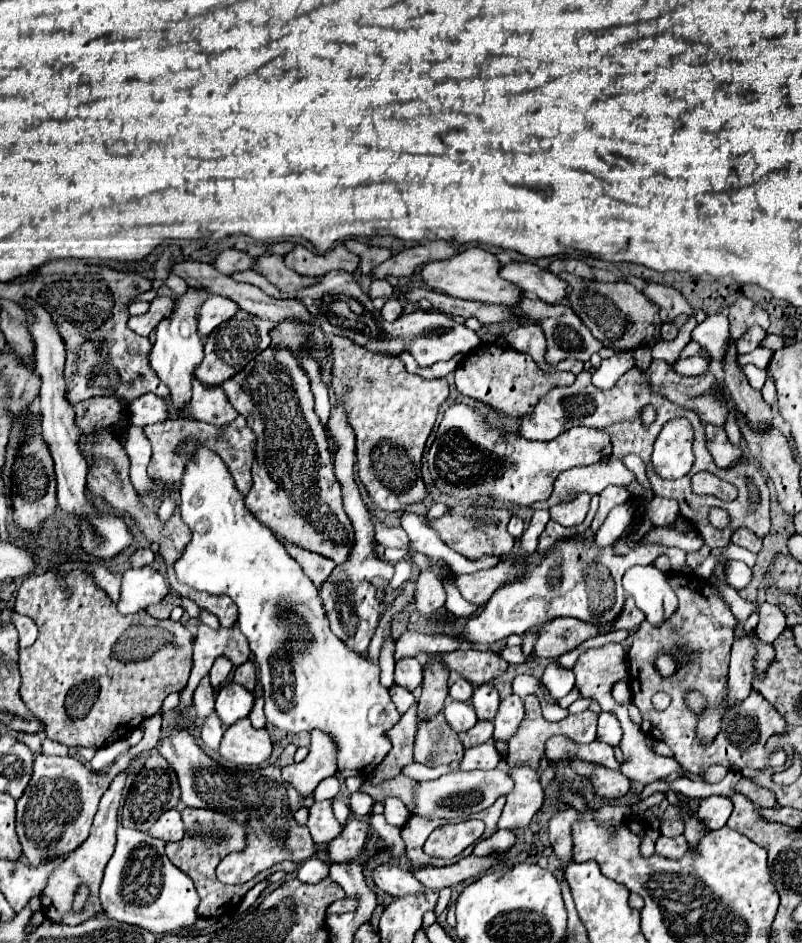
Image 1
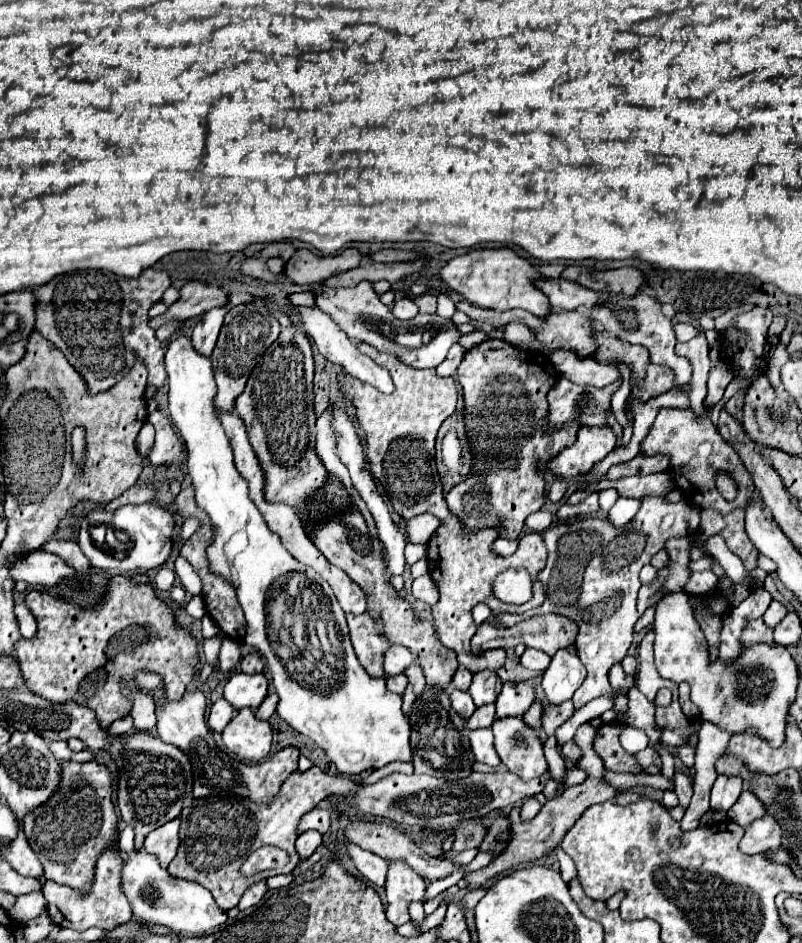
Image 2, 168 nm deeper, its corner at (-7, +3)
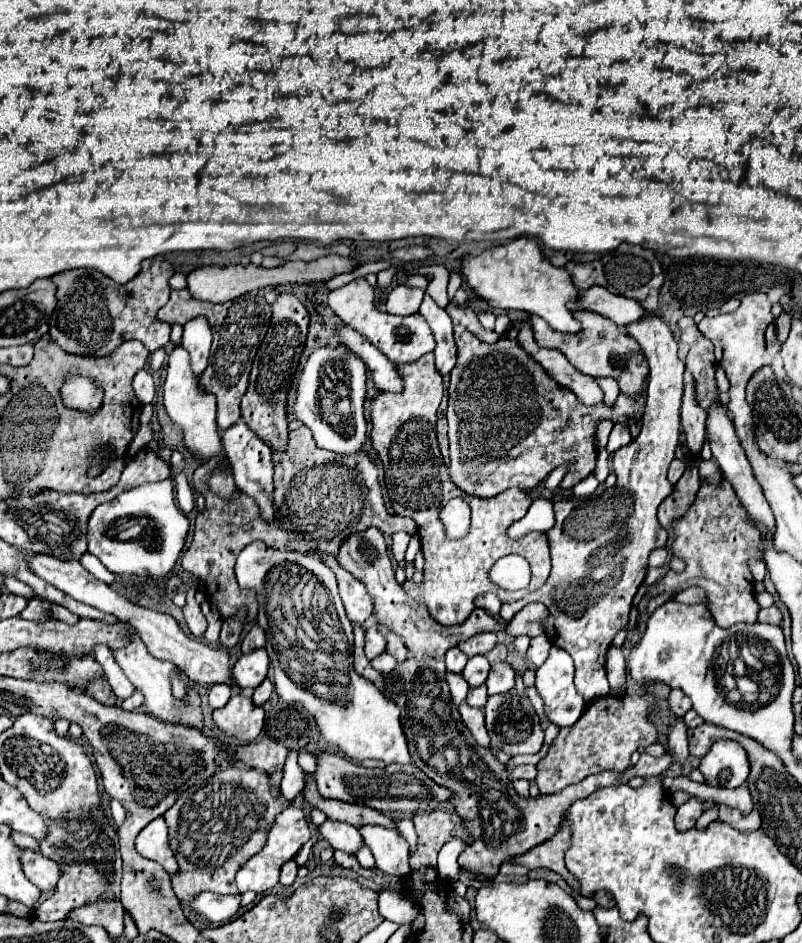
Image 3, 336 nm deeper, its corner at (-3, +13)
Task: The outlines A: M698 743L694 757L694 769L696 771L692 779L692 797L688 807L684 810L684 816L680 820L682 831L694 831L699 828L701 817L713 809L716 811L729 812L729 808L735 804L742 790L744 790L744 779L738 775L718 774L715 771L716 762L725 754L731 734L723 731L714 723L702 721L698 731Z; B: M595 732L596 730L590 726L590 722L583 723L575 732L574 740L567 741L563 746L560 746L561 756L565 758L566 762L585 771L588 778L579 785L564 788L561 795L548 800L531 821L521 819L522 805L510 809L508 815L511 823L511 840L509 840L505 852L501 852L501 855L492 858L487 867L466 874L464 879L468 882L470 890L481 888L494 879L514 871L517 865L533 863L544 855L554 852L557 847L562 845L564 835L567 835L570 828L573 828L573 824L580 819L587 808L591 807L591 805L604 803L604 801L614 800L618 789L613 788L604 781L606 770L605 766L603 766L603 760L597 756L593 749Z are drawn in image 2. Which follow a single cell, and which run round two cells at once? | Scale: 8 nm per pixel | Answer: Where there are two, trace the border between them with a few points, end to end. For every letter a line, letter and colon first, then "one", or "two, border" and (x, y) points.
A: two, border (717, 773), (709, 792), (709, 805), (712, 808)
B: two, border (574, 740), (580, 749), (581, 756), (573, 765)

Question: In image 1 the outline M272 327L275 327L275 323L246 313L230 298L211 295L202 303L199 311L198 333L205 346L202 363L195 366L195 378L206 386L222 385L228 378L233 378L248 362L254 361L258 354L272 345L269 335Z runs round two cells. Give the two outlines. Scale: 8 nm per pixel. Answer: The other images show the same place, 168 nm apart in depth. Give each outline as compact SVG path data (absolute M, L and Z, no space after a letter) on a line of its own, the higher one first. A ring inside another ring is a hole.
M211 295L202 303L199 311L198 333L200 337L205 340L216 327L235 317L239 310L241 310L239 306L235 305L234 301L230 301L230 298Z
M239 310L235 317L224 321L205 338L204 357L202 363L195 366L195 378L206 386L222 385L228 378L233 378L248 362L254 361L258 354L272 345L269 335L272 327L275 327L275 323Z

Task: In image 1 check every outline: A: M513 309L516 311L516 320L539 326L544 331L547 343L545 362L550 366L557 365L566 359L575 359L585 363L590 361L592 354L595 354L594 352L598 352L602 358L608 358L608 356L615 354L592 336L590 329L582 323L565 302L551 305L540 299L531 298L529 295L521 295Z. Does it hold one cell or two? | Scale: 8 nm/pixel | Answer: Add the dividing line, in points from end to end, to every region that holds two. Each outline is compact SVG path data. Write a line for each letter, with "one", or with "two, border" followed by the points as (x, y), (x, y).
A: one

